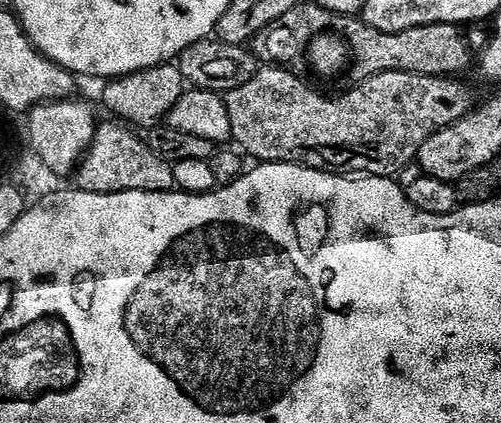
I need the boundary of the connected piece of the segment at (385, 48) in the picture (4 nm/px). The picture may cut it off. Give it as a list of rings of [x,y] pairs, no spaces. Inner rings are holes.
[[[357,16],[341,18],[340,25],[340,33],[345,38],[358,81],[388,71],[404,71],[429,77],[462,75],[470,65],[470,49],[462,38],[463,30],[457,25],[425,25],[412,27],[408,31],[385,33],[376,31],[376,27]]]

